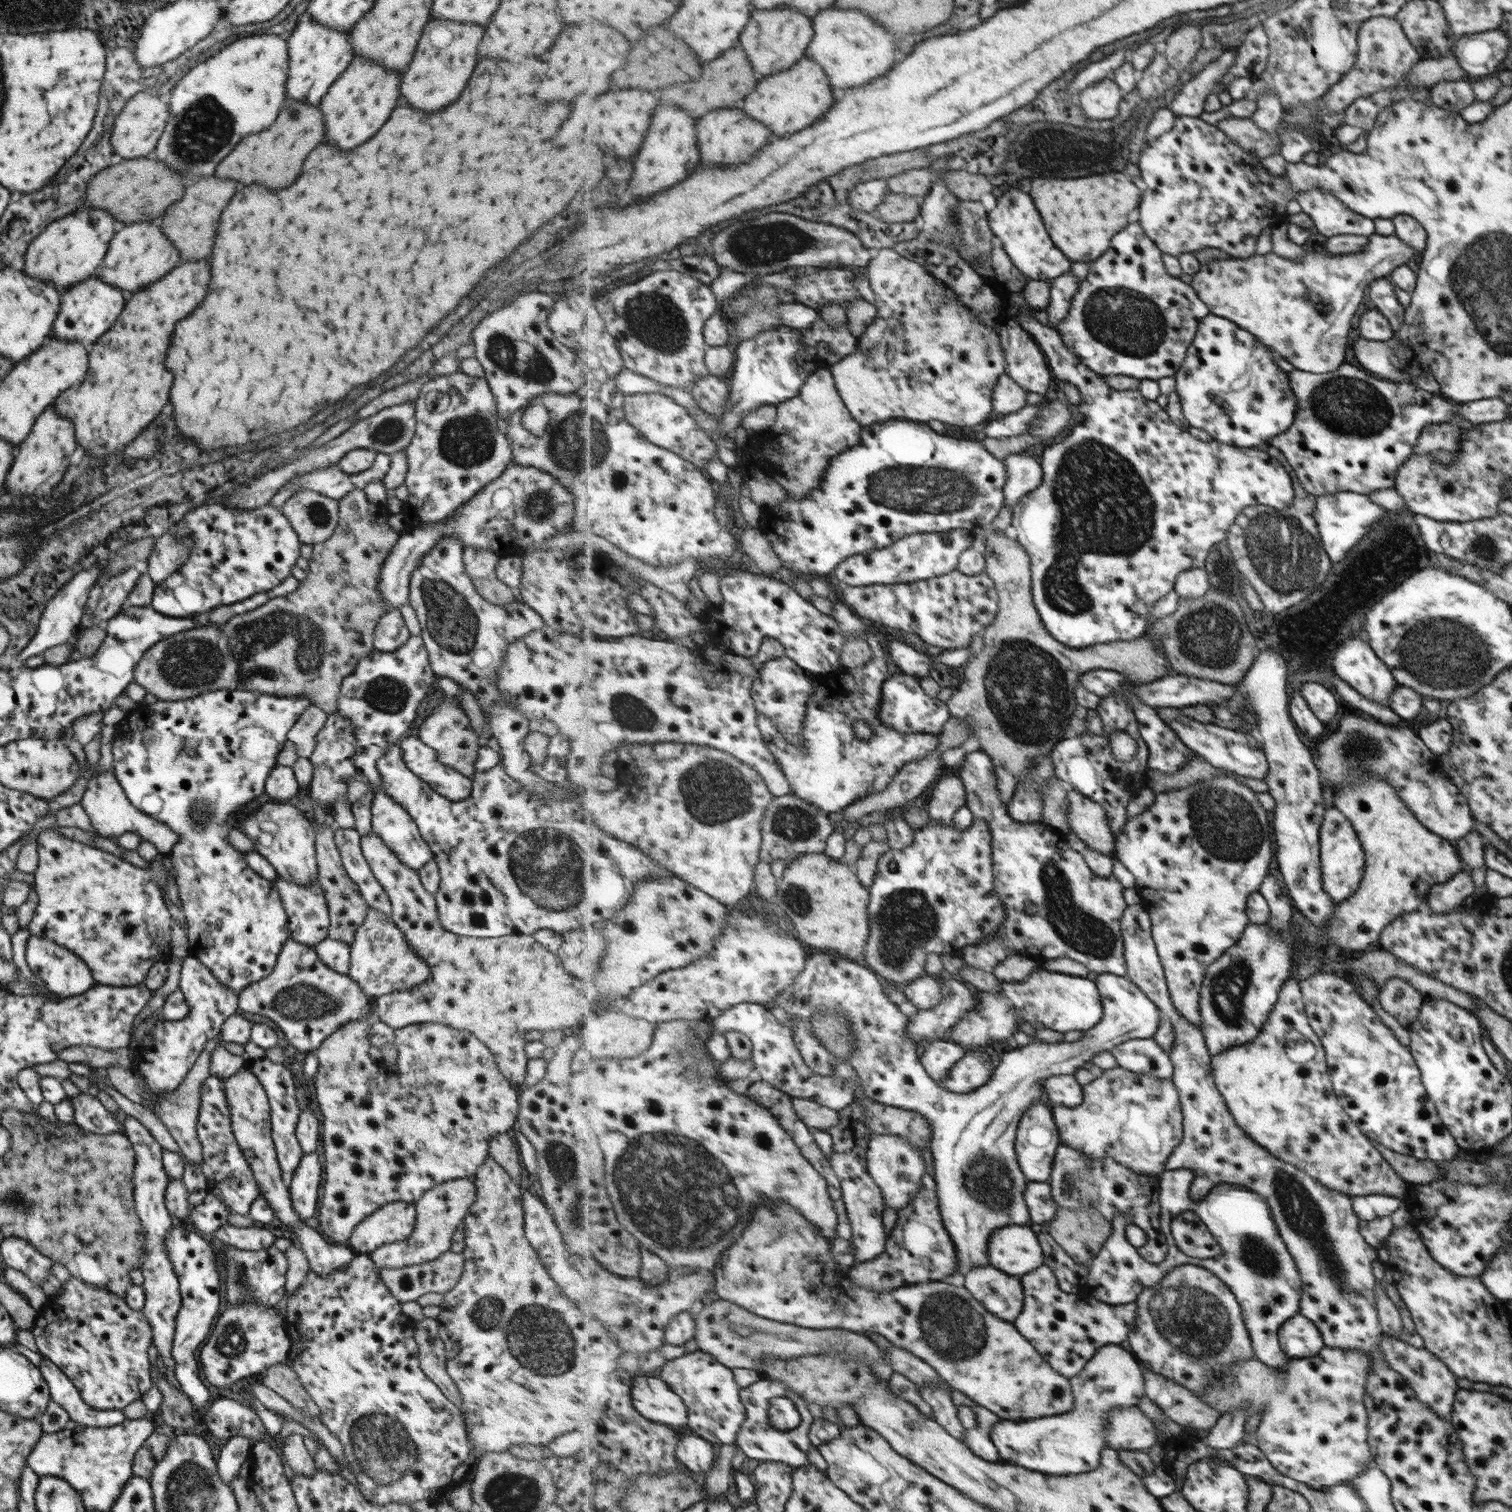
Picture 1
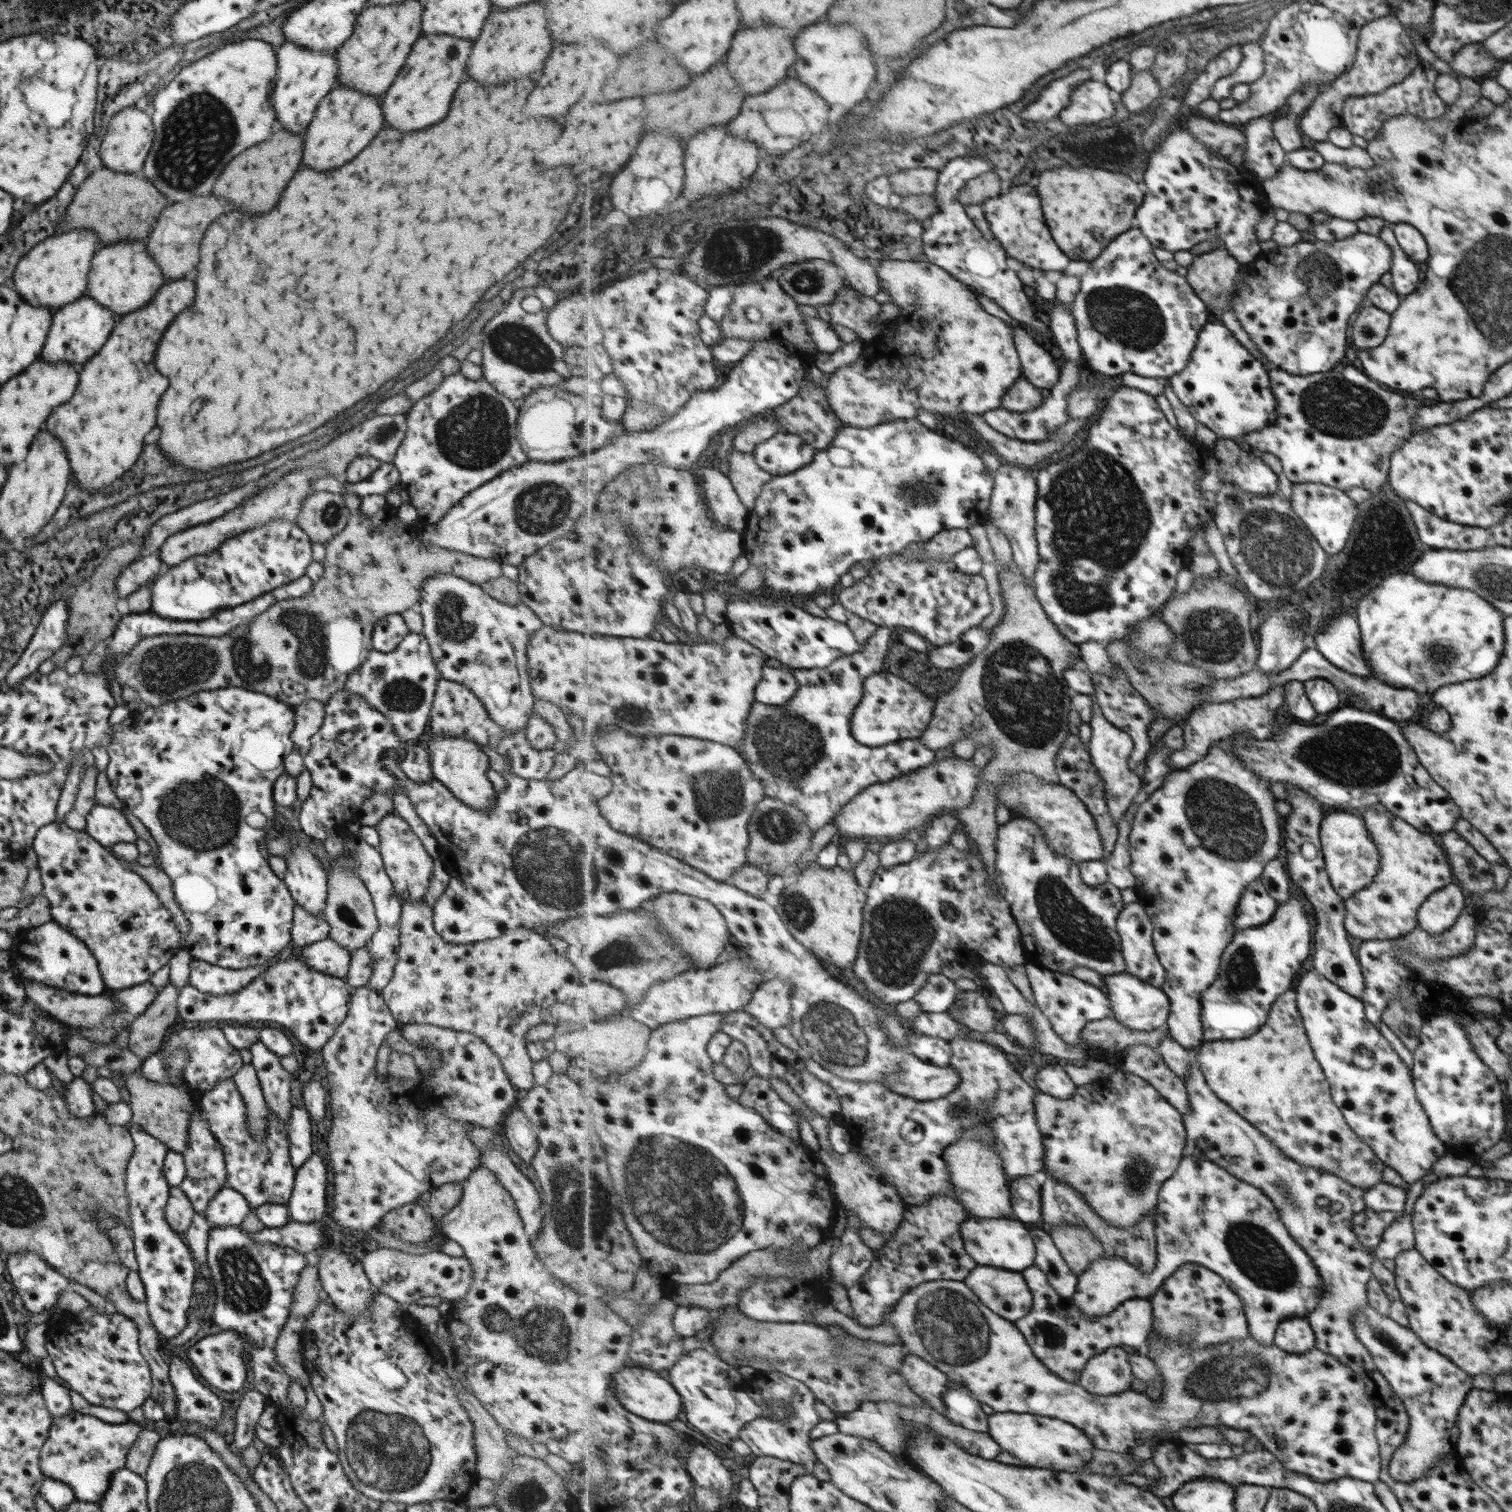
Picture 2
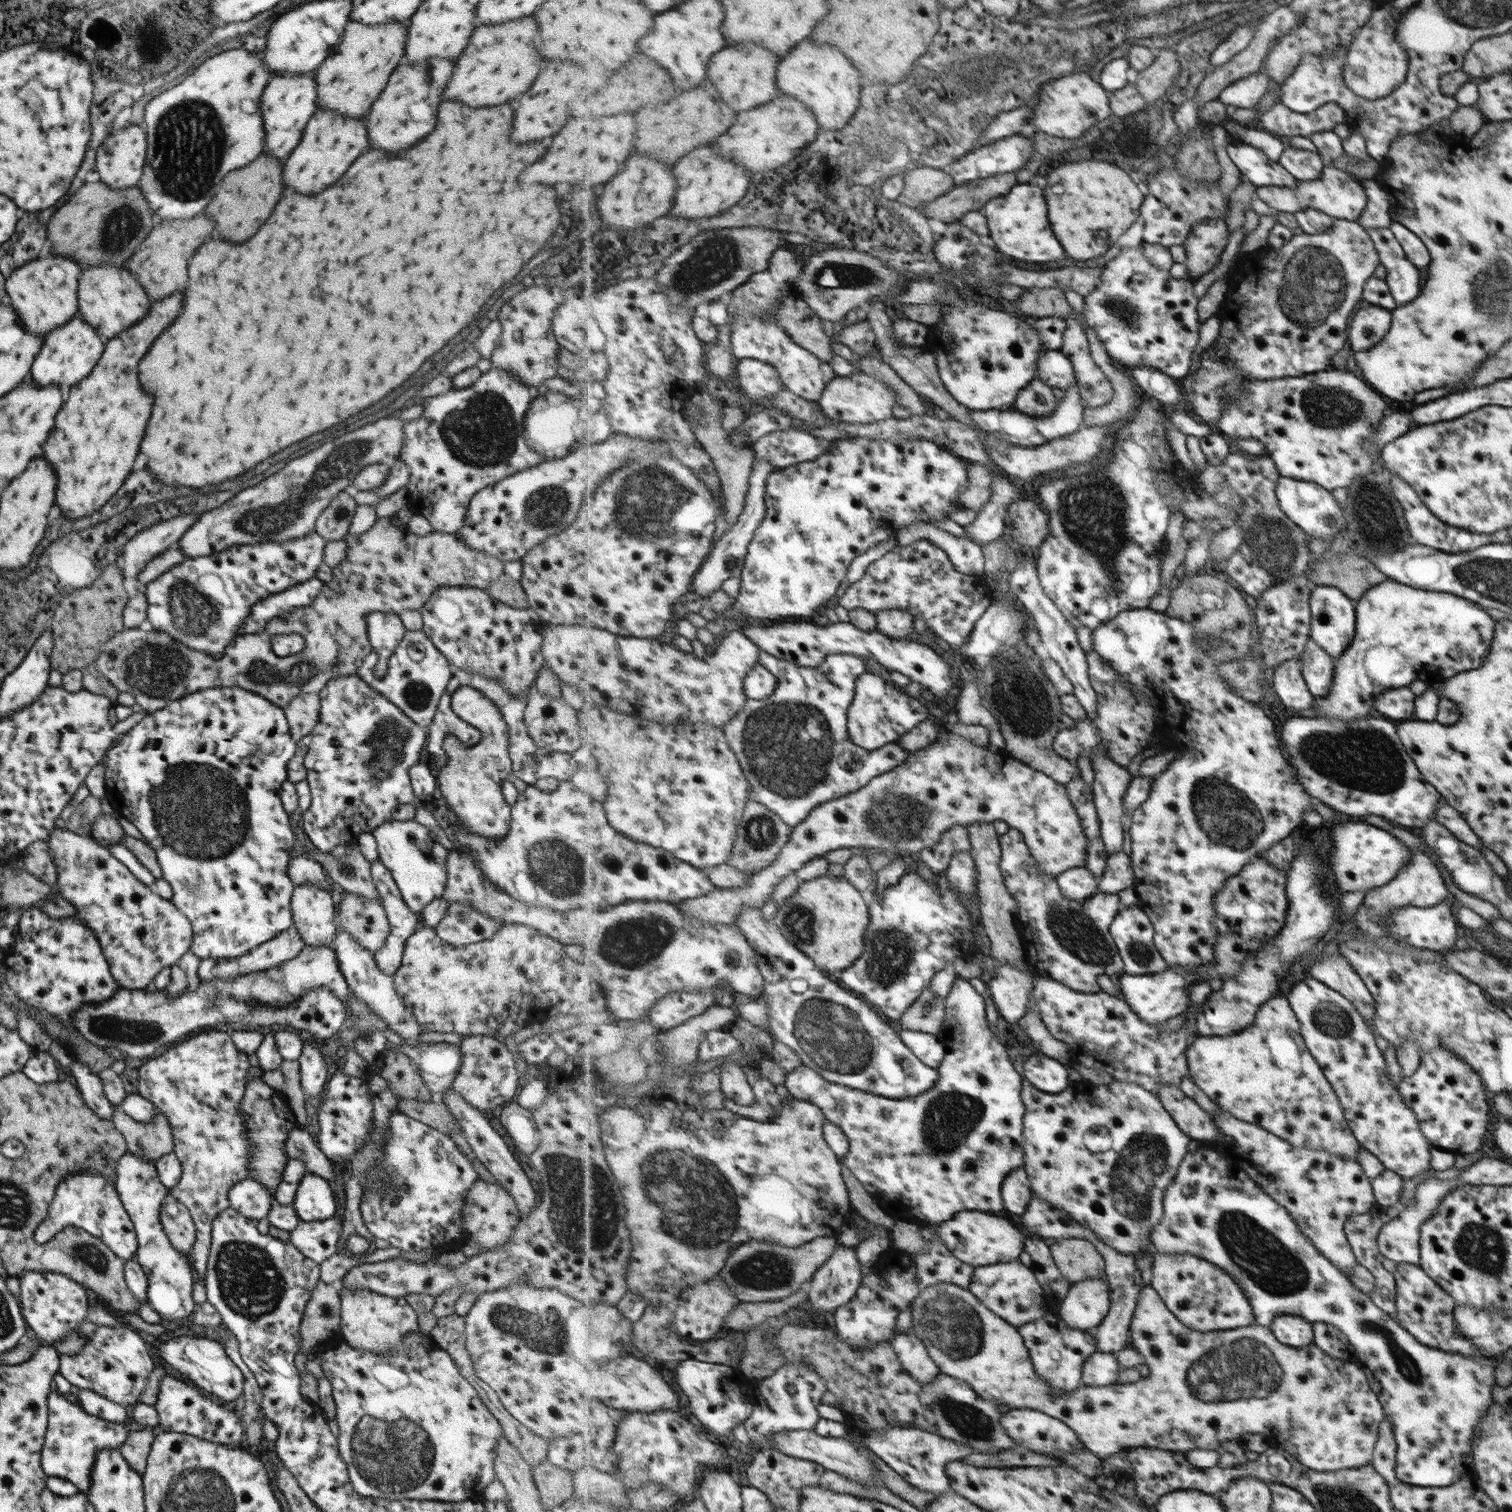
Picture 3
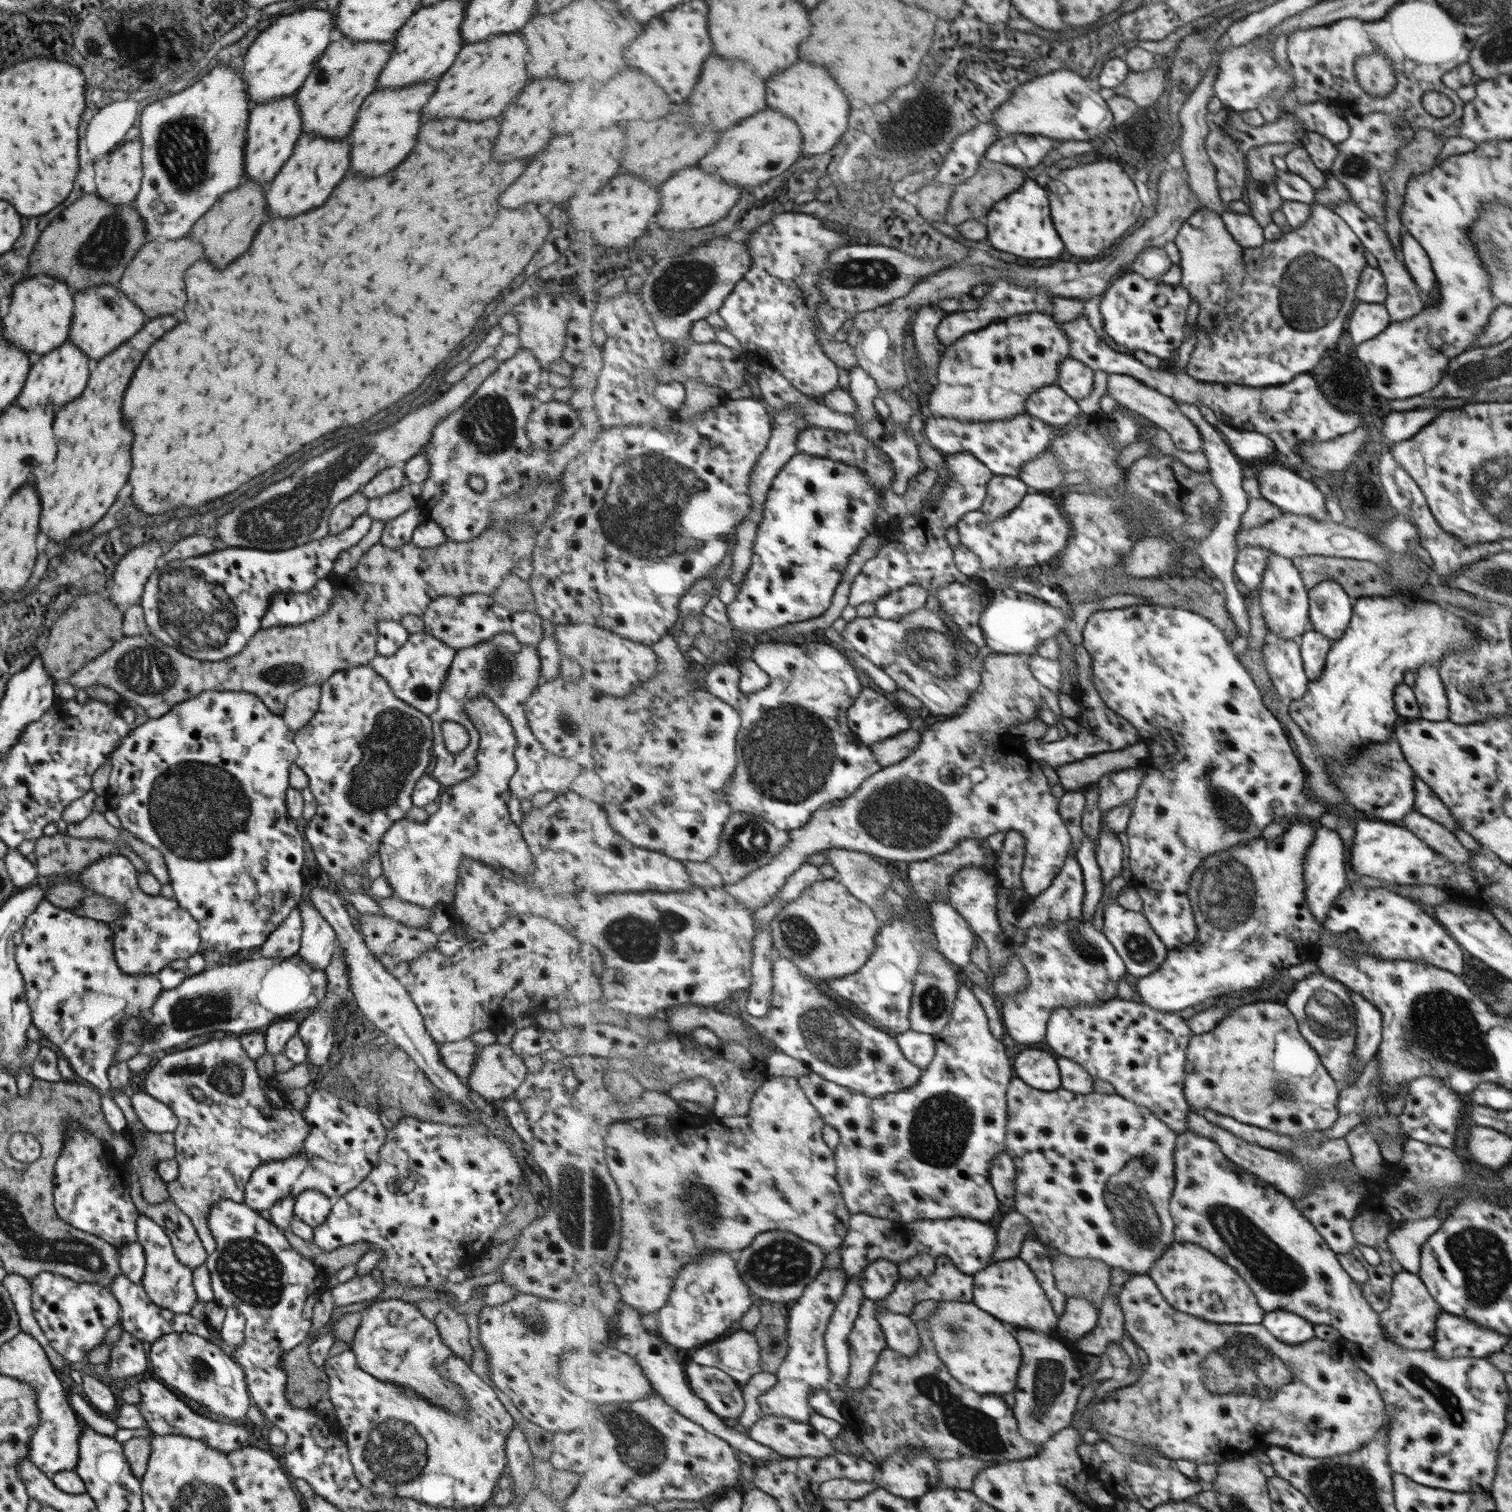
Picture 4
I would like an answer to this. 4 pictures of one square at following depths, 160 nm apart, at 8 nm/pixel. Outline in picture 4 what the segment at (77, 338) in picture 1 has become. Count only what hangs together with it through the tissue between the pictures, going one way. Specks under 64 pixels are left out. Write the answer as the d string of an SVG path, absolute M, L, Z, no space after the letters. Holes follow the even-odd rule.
M65 340L61 346L57 346L49 354L43 354L31 361L25 383L15 402L23 410L31 410L34 406L43 406L47 402L52 406L63 406L63 403L78 397L84 390L92 362L93 360L85 356L77 346Z

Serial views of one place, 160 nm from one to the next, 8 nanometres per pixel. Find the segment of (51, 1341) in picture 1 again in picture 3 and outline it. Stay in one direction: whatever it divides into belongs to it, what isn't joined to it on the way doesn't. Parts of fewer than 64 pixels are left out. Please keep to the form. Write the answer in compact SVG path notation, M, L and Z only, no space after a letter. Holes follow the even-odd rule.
M97 1325L95 1332L86 1338L87 1342L82 1351L73 1355L58 1355L58 1373L77 1389L92 1390L95 1394L111 1400L115 1405L122 1405L129 1410L140 1399L140 1394L145 1388L148 1374L154 1367L153 1360L147 1353L145 1337L130 1330L125 1325L114 1327Z

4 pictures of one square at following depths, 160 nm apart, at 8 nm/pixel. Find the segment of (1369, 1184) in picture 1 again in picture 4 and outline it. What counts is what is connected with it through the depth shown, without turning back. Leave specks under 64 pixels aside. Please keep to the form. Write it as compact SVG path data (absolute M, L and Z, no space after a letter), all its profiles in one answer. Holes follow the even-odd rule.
M1257 1002L1241 1006L1215 1030L1194 1035L1186 1065L1186 1097L1191 1110L1204 1115L1204 1110L1211 1109L1243 1124L1285 1136L1309 1136L1311 1132L1331 1128L1337 1118L1340 1085L1331 1079L1302 1033L1297 1032L1297 1025L1284 1004Z

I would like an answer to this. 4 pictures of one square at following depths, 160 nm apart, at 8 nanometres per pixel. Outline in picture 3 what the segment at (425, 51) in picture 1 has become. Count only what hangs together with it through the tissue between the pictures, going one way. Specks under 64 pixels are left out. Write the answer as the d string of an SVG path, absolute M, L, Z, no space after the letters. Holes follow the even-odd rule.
M428 58L407 66L399 65L394 69L387 84L371 103L364 117L371 148L379 148L379 150L387 150L387 154L395 154L397 150L413 146L415 142L419 142L423 136L427 136L433 130L435 120L437 120L435 118L437 104L454 69L454 61Z

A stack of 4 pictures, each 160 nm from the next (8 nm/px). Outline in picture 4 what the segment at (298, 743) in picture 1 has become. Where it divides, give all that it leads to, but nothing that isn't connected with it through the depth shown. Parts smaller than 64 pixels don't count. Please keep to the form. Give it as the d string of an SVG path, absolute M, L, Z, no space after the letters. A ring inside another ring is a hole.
M320 684L299 688L285 701L284 709L279 714L291 732L297 732L318 710Z

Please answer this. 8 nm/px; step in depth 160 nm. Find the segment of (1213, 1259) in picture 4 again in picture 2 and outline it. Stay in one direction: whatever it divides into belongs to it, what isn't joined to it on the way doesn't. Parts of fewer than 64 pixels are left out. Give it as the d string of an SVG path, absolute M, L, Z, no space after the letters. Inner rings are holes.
M1189 1262L1175 1271L1149 1302L1154 1311L1151 1339L1165 1339L1171 1343L1185 1342L1193 1349L1207 1349L1233 1340L1247 1338L1247 1316L1239 1294L1227 1280L1206 1266Z

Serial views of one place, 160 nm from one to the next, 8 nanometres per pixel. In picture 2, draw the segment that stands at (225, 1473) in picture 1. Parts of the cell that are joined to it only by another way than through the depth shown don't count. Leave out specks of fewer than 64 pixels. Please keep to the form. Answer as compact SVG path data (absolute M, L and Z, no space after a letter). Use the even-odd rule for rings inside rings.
M255 1389L243 1395L235 1411L235 1426L233 1426L232 1446L237 1448L237 1452L240 1453L243 1448L255 1442L254 1428L266 1406L265 1397Z

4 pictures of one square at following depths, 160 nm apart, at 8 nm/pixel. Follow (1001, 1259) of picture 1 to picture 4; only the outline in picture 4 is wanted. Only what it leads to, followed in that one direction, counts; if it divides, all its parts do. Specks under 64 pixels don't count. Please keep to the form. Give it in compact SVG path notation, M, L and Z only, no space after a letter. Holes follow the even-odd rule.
M857 1213L850 1216L850 1229L842 1244L841 1254L847 1276L852 1279L879 1258L901 1264L912 1256L927 1253L935 1258L949 1257L963 1274L975 1276L995 1262L998 1229L979 1219L953 1217L943 1220L925 1218L911 1223L896 1222L875 1215Z

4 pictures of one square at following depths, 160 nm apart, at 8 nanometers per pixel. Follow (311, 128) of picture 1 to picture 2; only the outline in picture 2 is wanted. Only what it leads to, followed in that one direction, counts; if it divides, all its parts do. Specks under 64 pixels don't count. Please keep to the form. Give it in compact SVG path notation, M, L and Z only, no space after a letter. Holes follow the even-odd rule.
M276 122L276 127L266 141L242 150L223 168L217 182L212 186L212 194L231 200L235 208L247 214L263 214L263 208L265 212L271 210L271 206L275 206L275 202L279 200L281 190L287 186L285 180L291 178L299 166L303 141L302 135L289 134ZM263 166L265 166L265 178L283 178L283 180L263 180Z

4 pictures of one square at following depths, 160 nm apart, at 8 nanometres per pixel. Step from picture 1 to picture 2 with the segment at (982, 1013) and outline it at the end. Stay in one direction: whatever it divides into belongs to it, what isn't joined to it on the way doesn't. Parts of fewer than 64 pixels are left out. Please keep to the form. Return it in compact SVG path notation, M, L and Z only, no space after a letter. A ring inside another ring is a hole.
M1030 962L1026 964L1026 973L1034 990L1036 1004L1049 1017L1055 1032L1064 1041L1083 1044L1080 1034L1089 1022L1114 1016L1110 998L1103 987L1093 986L1075 976L1053 972Z

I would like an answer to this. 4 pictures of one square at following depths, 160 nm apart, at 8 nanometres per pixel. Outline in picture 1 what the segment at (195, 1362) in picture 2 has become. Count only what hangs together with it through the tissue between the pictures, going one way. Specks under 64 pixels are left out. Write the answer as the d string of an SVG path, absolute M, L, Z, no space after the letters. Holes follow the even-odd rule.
M251 1302L235 1304L221 1312L199 1350L201 1370L208 1382L217 1388L225 1388L239 1379L263 1374L268 1366L284 1362L290 1343L281 1315L280 1309L269 1310Z

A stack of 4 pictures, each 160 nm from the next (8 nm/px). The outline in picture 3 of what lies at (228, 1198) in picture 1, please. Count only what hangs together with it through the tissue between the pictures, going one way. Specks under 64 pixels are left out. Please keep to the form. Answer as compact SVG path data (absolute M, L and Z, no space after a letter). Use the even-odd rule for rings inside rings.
M259 1077L246 1082L239 1106L240 1119L246 1128L246 1140L250 1148L247 1177L258 1180L273 1197L286 1163L284 1142L290 1131L295 1129L297 1122L287 1108L286 1097L282 1091L265 1084Z

